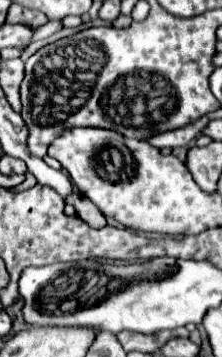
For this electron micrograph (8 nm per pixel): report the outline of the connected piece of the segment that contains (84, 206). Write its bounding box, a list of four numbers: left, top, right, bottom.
[66,193,106,229]

